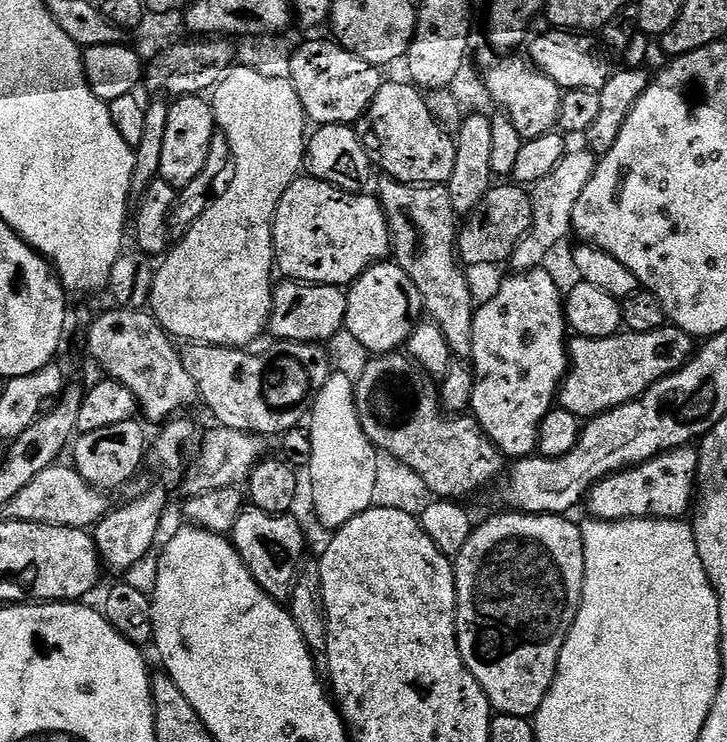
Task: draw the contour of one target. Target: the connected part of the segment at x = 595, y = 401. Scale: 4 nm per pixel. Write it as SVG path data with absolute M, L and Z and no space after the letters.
M665 326L650 334L624 330L610 338L573 335L567 345L568 374L560 386L558 404L577 418L591 418L637 400L654 382L677 372L694 355L693 337L675 326Z

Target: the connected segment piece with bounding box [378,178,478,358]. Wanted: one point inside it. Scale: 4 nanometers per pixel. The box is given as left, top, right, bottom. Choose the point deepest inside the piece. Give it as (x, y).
(422, 221)

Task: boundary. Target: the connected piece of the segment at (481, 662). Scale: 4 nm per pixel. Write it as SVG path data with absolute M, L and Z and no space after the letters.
M515 510L503 513L505 516L492 516L485 524L477 523L470 534L470 542L462 546L460 553L454 558L456 570L456 641L458 650L478 686L486 694L497 713L505 716L535 717L536 711L542 706L546 694L551 690L556 677L558 658L562 654L562 646L574 626L574 618L580 609L582 586L584 585L584 543L580 533L580 524L571 524L564 516L529 516Z

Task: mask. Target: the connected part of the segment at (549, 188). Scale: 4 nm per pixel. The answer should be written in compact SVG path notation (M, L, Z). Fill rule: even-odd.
M591 150L584 152L565 151L562 162L542 178L542 182L531 185L532 228L520 240L520 245L512 252L511 267L516 270L538 268L545 263L544 259L563 242L572 232L574 206L578 206L578 198L582 198L582 190L586 190L586 182L594 174L598 163L597 153Z

